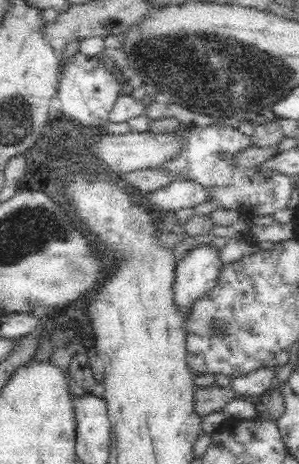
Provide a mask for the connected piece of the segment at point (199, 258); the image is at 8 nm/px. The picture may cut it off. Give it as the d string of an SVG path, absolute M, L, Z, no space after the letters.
M211 242L197 245L177 262L172 288L175 305L183 316L187 316L192 305L217 284L224 267L219 254L220 250L213 248Z

